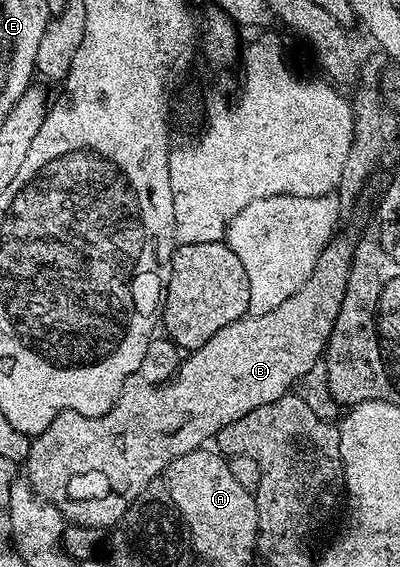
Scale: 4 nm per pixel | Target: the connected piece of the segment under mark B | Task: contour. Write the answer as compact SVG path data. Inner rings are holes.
M341 235L333 236L328 242L326 248L321 251L320 258L316 261L316 265L312 268L310 279L306 279L306 283L294 295L290 295L290 299L286 299L286 303L282 303L282 307L278 307L269 313L253 313L239 317L234 323L230 323L226 327L222 327L222 331L210 335L210 339L206 339L206 343L202 343L202 347L191 350L181 360L179 370L175 376L169 378L160 384L152 384L141 375L126 379L126 383L122 387L122 391L118 395L116 405L110 411L106 411L97 417L87 417L78 411L70 411L64 409L54 419L54 423L50 423L50 427L46 427L46 431L37 433L31 438L32 446L28 452L26 468L26 480L30 488L38 494L42 499L46 499L54 507L58 507L58 511L64 517L65 522L74 525L84 525L87 529L107 530L107 525L116 525L125 520L128 516L128 508L130 503L134 503L134 499L138 499L138 495L148 485L153 484L157 480L156 477L165 472L169 463L174 459L178 459L182 455L190 455L190 451L205 448L215 438L222 427L226 427L230 423L234 423L238 419L242 419L242 415L250 415L250 411L254 411L258 407L266 407L266 403L274 403L274 399L284 396L297 383L300 383L308 371L316 365L321 364L324 347L327 345L334 323L338 319L338 311L342 311L342 299L346 295L346 283L350 275L350 267L352 266L352 250L353 242L347 241Z

